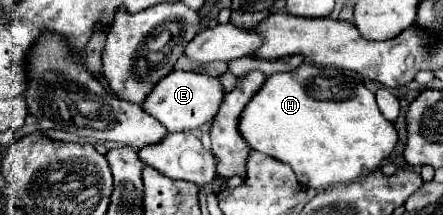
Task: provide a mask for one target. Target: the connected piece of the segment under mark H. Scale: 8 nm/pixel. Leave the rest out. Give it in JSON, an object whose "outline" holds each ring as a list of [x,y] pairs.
{"outline":[[[301,64],[289,74],[267,76],[265,84],[241,112],[237,130],[251,150],[289,164],[297,174],[297,180],[307,188],[327,188],[333,184],[355,182],[359,176],[379,168],[397,144],[393,124],[379,114],[375,94],[369,92],[359,78],[345,76],[345,70],[321,68],[315,64]]]}

